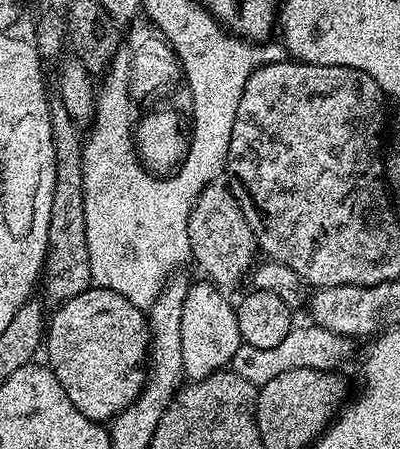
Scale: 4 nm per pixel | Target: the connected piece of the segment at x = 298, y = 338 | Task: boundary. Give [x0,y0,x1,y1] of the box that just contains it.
[232,324,355,388]

